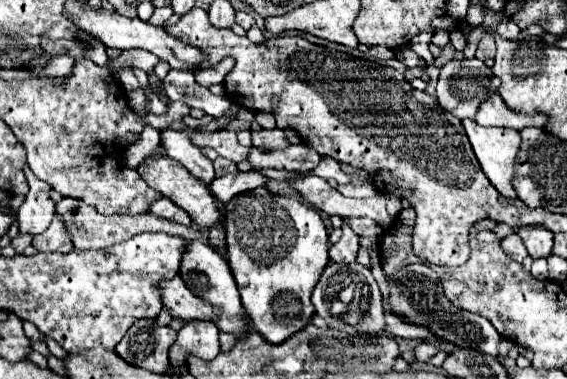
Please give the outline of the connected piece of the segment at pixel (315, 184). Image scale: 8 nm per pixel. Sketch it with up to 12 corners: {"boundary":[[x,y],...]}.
{"boundary":[[316,175],[290,179],[326,215],[370,217],[392,225],[384,195],[348,199]]}

